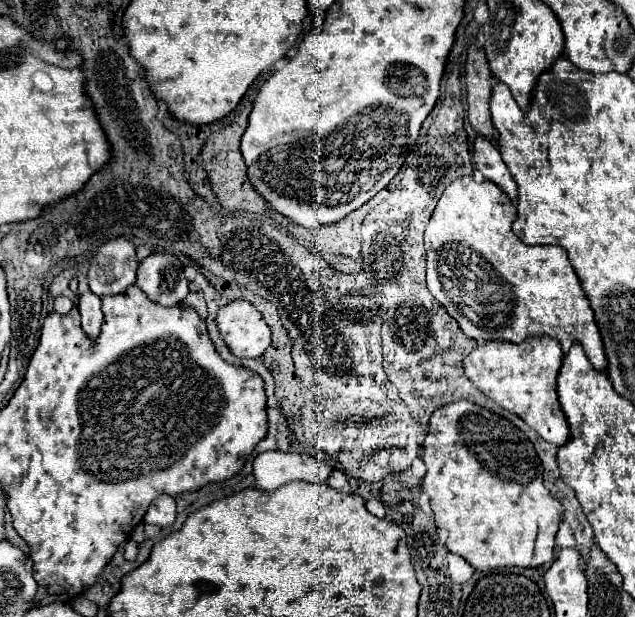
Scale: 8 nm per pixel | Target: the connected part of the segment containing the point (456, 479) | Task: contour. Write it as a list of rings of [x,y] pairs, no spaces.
[[[384,364],[384,370],[416,422],[424,426],[430,422],[422,456],[428,468],[422,490],[430,498],[438,526],[448,530],[446,548],[460,554],[480,572],[506,567],[536,568],[552,562],[554,536],[564,506],[542,484],[544,470],[528,436],[508,418],[468,400],[456,400],[434,412],[426,406],[422,366],[420,370],[388,370]]]

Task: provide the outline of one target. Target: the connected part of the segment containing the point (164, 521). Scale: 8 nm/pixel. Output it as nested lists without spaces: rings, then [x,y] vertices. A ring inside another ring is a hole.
[[[160,496],[156,498],[156,502],[152,502],[152,506],[146,512],[144,522],[146,524],[156,524],[156,526],[172,526],[176,520],[176,502],[172,496]]]

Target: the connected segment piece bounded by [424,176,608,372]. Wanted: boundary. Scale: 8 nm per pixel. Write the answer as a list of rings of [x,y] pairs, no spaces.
[[[472,176],[452,182],[438,200],[438,206],[424,232],[428,252],[428,290],[446,306],[448,314],[460,324],[462,332],[478,342],[502,340],[520,344],[528,336],[546,334],[556,338],[564,352],[568,352],[574,342],[580,342],[592,366],[606,372],[608,362],[604,342],[596,326],[594,312],[588,304],[588,296],[568,260],[568,252],[560,246],[528,246],[520,242],[520,238],[516,238],[512,232],[514,220],[516,204],[508,200],[508,196],[496,184],[478,184]]]

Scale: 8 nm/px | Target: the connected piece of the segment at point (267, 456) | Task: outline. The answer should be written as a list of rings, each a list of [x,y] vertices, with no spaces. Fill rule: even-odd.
[[[264,452],[254,460],[256,484],[260,490],[272,492],[288,482],[306,480],[312,484],[326,484],[332,466],[310,454],[290,454],[290,452]]]

